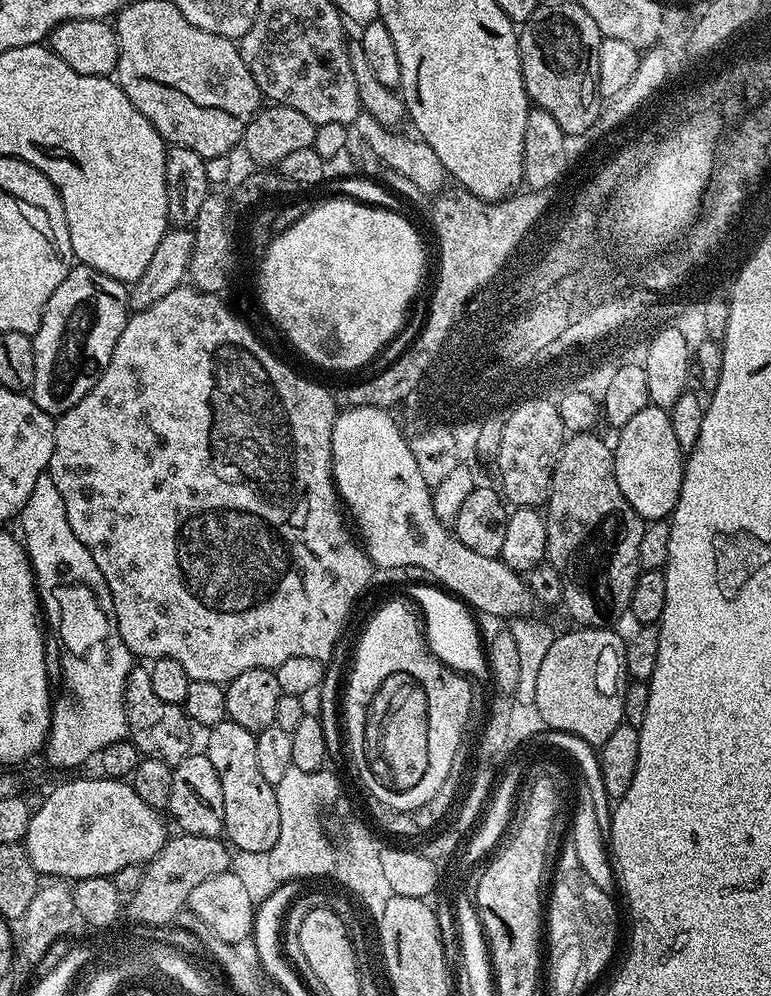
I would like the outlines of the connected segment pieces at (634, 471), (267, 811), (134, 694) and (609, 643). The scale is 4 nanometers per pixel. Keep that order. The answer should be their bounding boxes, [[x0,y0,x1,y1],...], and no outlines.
[[614,402,686,520],[206,720,279,852],[124,666,193,765],[535,627,630,746]]

